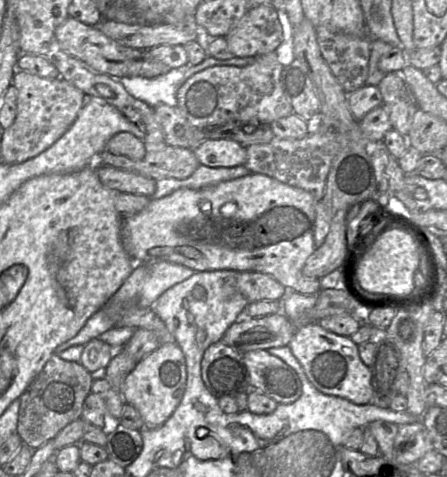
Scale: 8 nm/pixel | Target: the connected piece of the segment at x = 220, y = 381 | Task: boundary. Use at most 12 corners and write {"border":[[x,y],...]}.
{"border":[[221,340],[201,376],[217,399],[251,390],[242,353]]}

